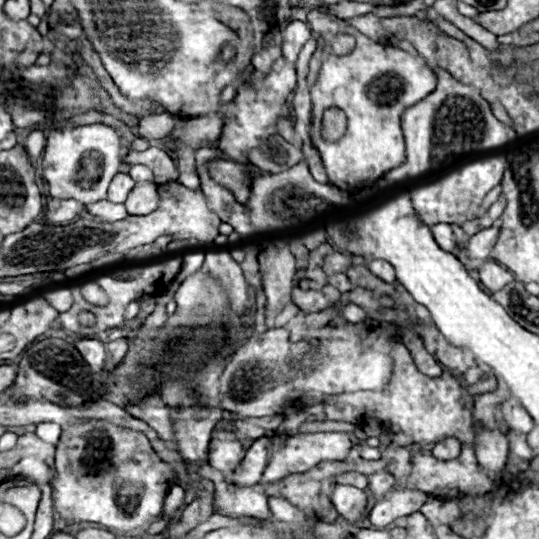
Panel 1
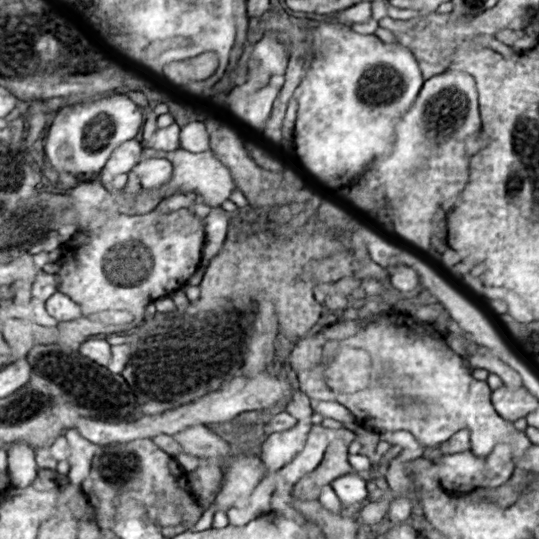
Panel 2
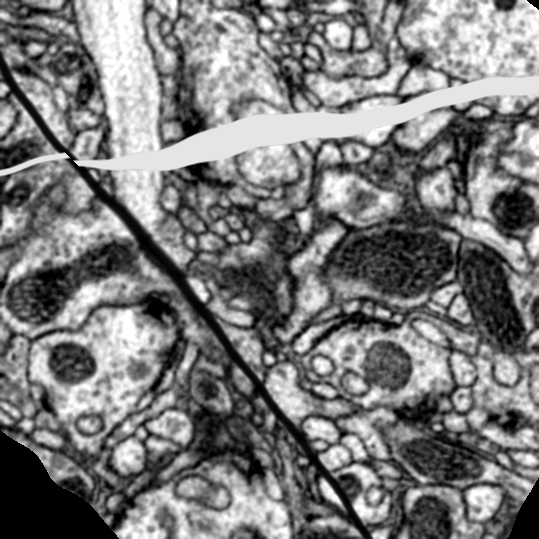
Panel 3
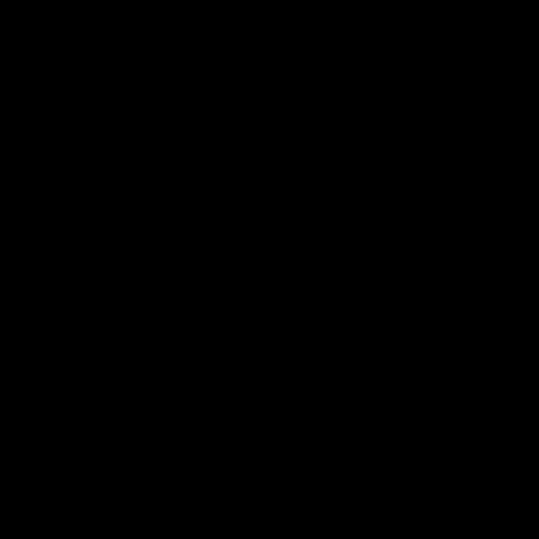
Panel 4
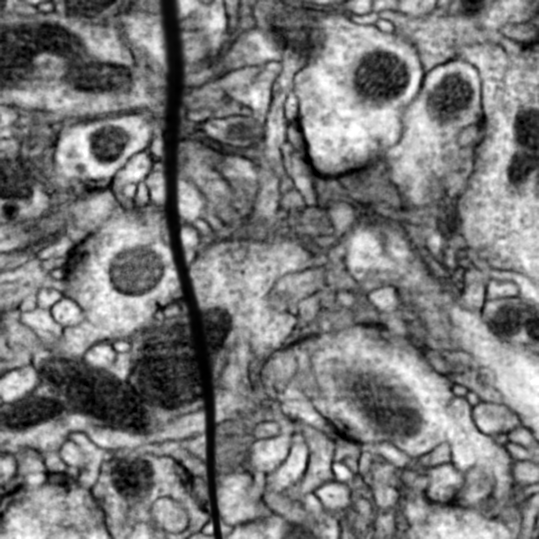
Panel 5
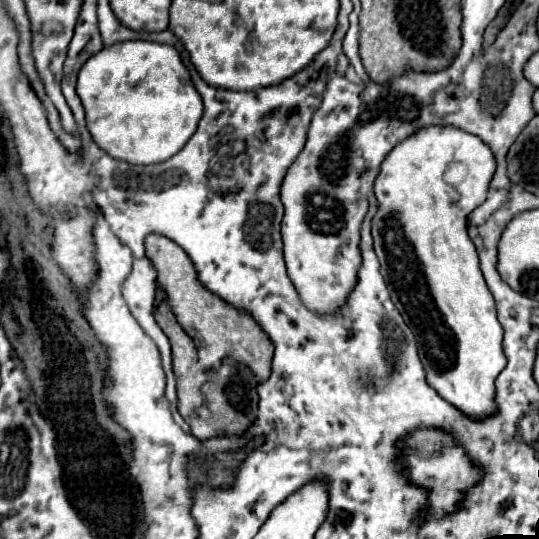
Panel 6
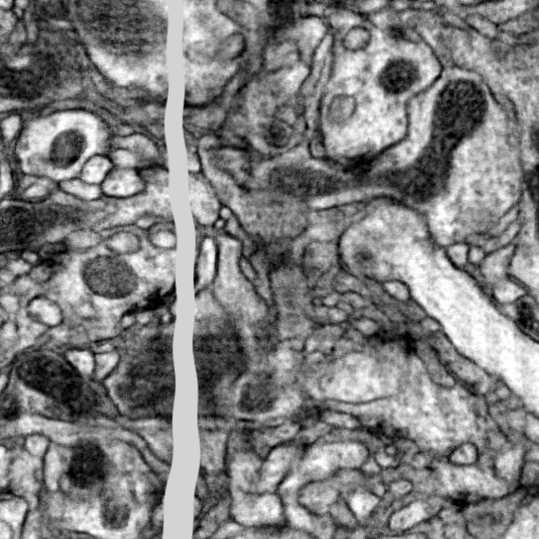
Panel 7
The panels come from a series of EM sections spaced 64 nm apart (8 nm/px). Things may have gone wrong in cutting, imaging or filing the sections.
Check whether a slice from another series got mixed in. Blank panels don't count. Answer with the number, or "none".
6

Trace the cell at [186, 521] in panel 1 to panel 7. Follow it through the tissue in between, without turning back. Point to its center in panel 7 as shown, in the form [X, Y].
[221, 513]

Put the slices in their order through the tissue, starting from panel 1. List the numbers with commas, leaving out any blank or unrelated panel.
1, 7, 3, 2, 5

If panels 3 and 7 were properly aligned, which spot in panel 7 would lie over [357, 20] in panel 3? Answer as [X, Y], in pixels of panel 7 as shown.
[354, 523]

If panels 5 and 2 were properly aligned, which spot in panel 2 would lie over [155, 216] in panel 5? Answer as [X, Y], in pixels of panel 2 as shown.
[147, 205]

